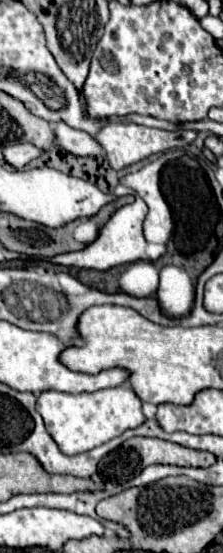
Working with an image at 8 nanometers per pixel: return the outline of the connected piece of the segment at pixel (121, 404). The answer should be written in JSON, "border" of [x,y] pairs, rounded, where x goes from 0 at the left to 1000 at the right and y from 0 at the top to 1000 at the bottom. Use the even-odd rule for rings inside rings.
{"border":[[[578,696],[453,703],[426,711],[345,711],[345,714],[274,707],[193,707],[166,722],[166,743],[202,761],[211,783],[238,790],[238,797],[291,823],[408,816],[534,790],[552,779],[605,776],[650,765],[632,722]]]}

